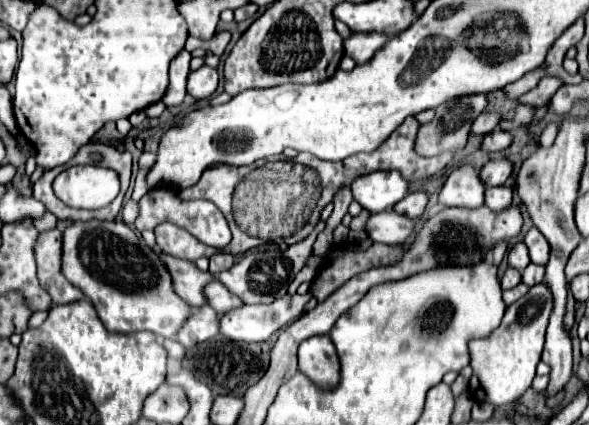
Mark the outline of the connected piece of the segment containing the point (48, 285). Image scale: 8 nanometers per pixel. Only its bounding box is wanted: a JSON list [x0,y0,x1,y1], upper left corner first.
[33,228,83,304]

